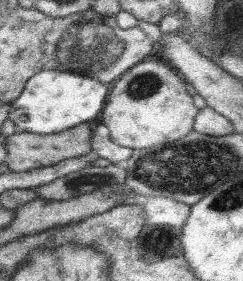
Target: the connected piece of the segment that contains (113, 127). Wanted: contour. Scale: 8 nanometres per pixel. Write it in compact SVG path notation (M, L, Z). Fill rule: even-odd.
M148 58L135 64L131 70L123 73L110 85L105 106L96 119L96 123L103 124L110 133L111 140L134 150L154 147L179 140L194 131L195 118L200 110L195 106L192 97L187 92L185 81L181 76L159 60Z

